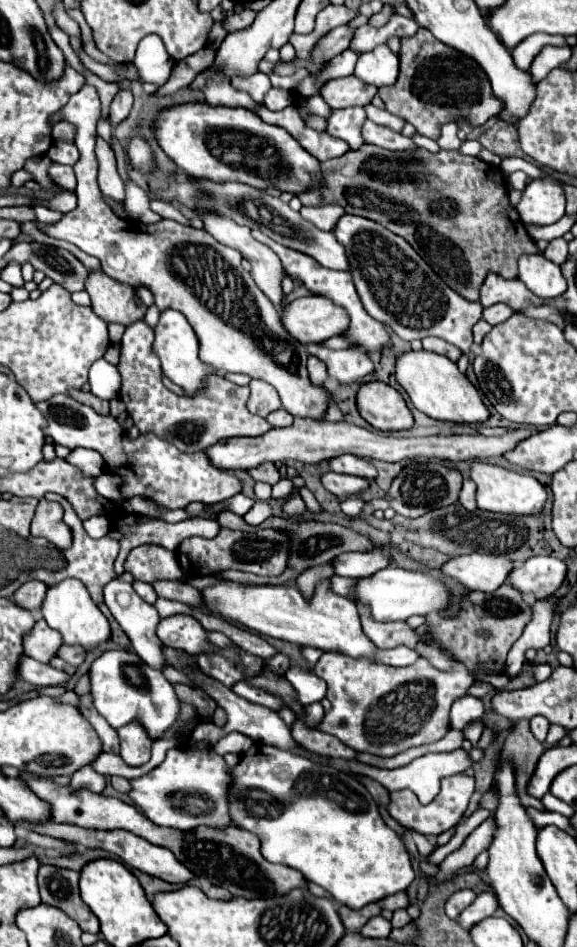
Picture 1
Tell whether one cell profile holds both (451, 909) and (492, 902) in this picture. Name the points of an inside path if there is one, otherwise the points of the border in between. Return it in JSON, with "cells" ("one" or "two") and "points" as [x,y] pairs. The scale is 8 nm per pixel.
{"cells":"two","points":[[458,920],[458,917],[462,914],[462,911],[465,911],[466,907],[469,907],[474,902],[474,899],[477,897]]}

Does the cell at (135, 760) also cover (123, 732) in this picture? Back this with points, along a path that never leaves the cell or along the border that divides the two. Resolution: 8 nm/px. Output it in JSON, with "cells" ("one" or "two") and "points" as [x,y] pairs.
{"cells":"one","points":[[132,744]]}

